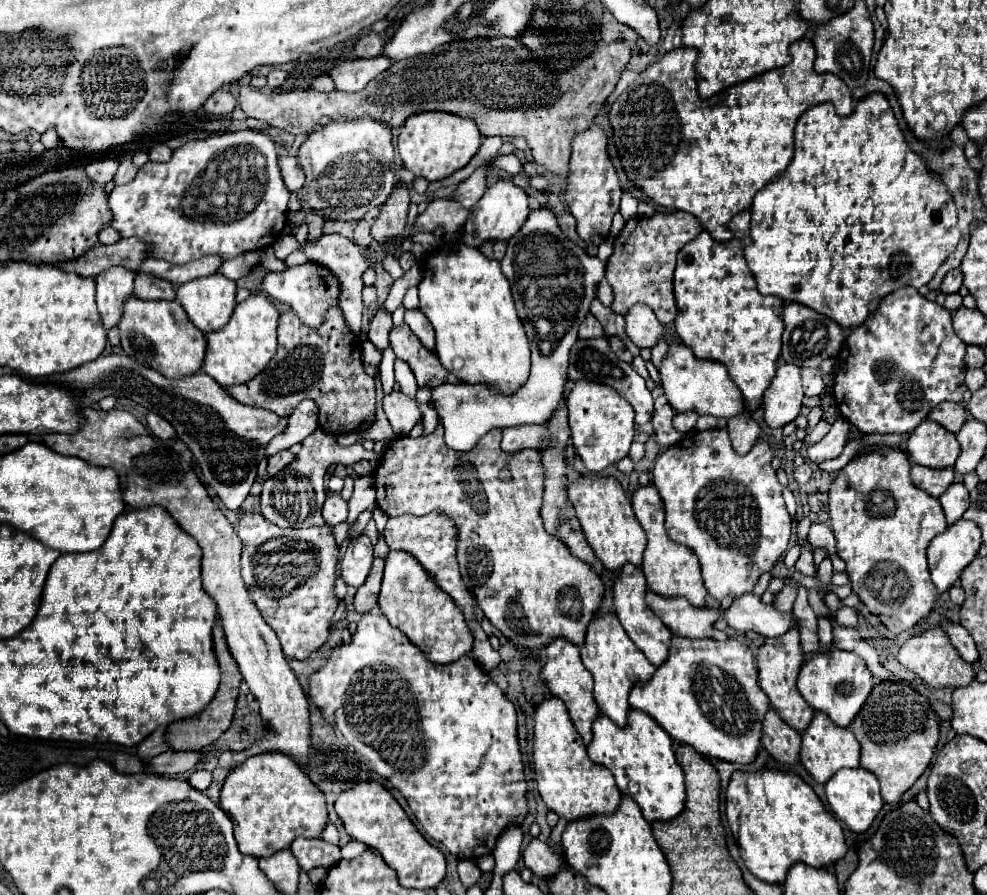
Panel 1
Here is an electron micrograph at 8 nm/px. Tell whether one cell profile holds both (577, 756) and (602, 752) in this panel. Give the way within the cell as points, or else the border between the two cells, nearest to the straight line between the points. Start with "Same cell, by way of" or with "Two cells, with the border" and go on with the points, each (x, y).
Two cells, with the border (587, 745), (587, 754), (591, 762), (598, 764), (600, 767), (608, 768), (608, 771), (611, 771), (622, 796)

